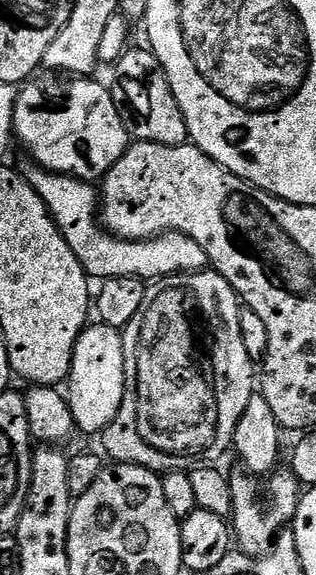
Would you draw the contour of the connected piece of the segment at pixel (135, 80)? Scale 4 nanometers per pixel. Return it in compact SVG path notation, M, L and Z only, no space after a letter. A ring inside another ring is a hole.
M148 47L126 49L117 64L112 66L111 73L113 73L113 85L111 84L113 102L130 138L160 145L184 145L189 141L183 111L179 111L179 103L171 91L167 75L152 49Z

